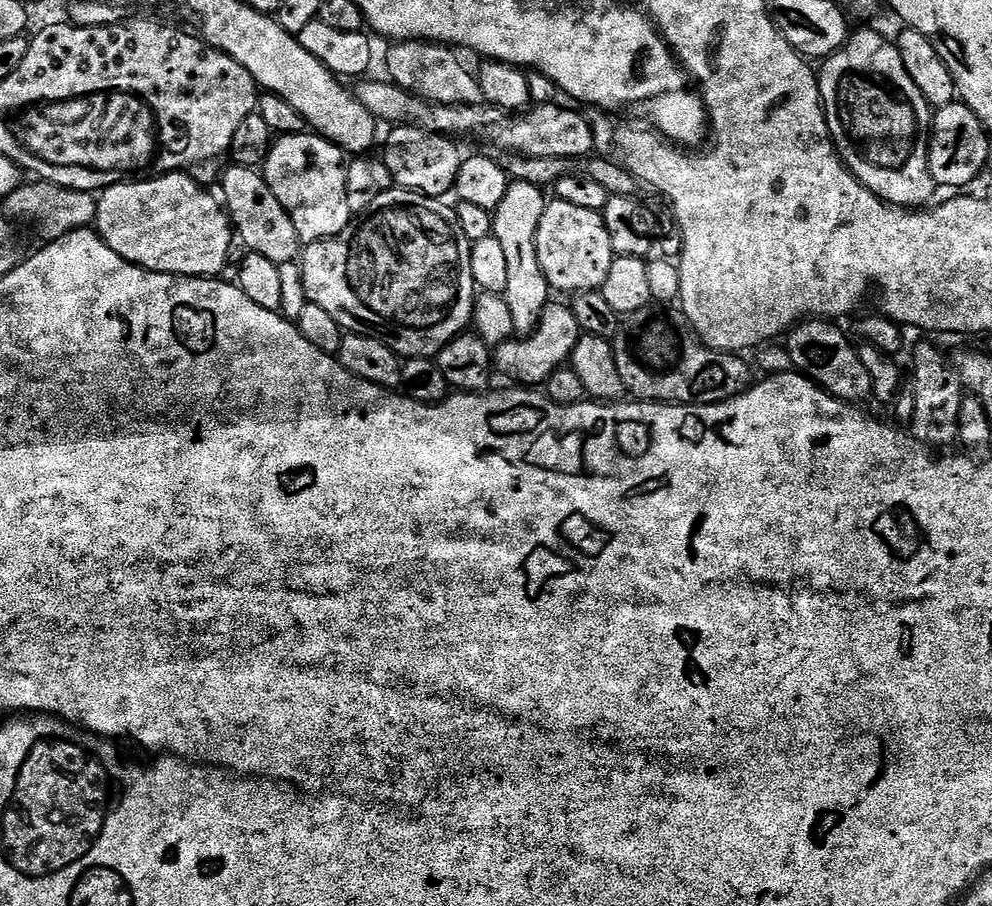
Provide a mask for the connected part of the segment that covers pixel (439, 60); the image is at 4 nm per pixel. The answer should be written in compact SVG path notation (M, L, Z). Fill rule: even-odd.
M402 40L391 47L384 60L388 67L386 76L399 88L405 88L407 92L430 100L433 104L485 103L477 73L473 69L471 72L449 45L431 40Z

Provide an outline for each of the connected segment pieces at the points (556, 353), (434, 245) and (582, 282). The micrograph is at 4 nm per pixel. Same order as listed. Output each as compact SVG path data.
M549 302L538 326L529 336L513 338L495 345L494 368L520 386L542 386L558 369L571 361L574 346L581 338L580 317L567 303Z
M393 186L386 194L374 198L368 211L357 215L352 223L347 224L337 236L307 245L298 263L302 270L302 282L306 286L309 304L322 306L322 310L328 311L333 316L334 322L338 322L338 326L345 333L353 332L370 338L378 338L378 342L386 342L386 346L390 346L390 350L397 352L401 358L414 356L434 358L453 338L461 335L471 325L472 311L478 295L478 289L470 270L472 244L466 238L466 234L462 234L462 226L458 226L455 207L451 203L449 205L444 203L448 202L435 196L423 196L420 192L407 192L405 188Z
M555 198L549 199L544 205L542 222L538 222L536 249L538 266L542 266L542 274L546 274L549 289L556 291L557 288L567 294L603 289L614 259L603 215Z

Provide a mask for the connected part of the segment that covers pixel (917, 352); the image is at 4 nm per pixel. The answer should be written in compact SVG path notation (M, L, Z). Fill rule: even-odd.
M920 342L914 348L912 356L912 374L914 380L910 391L914 394L913 420L911 433L925 446L946 446L959 437L959 420L964 387L959 371L946 362L941 350L930 342Z

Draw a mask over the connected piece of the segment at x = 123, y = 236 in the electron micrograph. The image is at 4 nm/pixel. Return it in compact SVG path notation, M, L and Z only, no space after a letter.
M168 172L165 176L153 176L130 180L103 189L99 193L95 231L122 258L137 264L148 272L165 272L171 276L203 276L216 278L228 264L228 255L234 244L234 229L227 211L219 199L211 196L209 189L190 178L184 172Z

